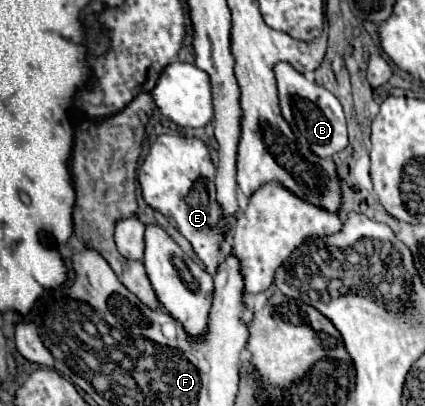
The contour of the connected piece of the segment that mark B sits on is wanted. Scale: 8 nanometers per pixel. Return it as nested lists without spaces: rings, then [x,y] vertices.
[[[280,62],[274,68],[278,80],[278,96],[282,106],[282,116],[292,126],[292,132],[298,136],[300,144],[312,150],[320,158],[330,158],[332,154],[344,150],[348,146],[346,118],[340,100],[328,92],[324,86],[306,80],[300,72],[296,72],[290,64]]]

